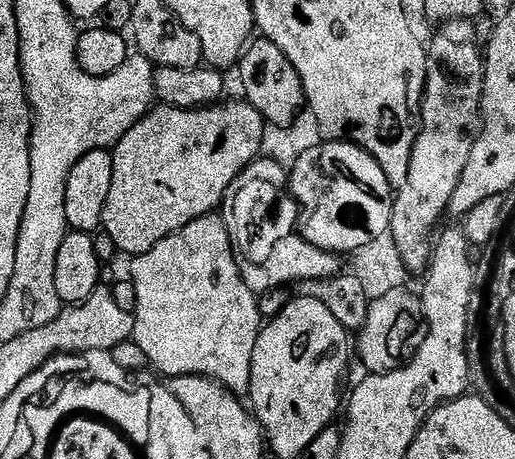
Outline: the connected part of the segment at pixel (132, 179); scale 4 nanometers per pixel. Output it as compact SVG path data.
M245 101L239 103L219 102L212 107L199 107L196 111L185 111L179 107L167 107L165 105L155 106L153 109L140 120L132 129L128 129L128 133L118 142L117 147L113 148L114 168L112 169L112 189L108 192L108 205L104 205L104 217L102 218L101 230L106 231L106 235L123 251L127 257L135 255L143 255L148 253L148 249L152 249L152 245L156 245L164 237L168 237L172 232L179 231L184 225L188 225L192 221L196 221L200 217L217 212L221 208L228 189L232 185L232 181L236 181L236 177L244 170L249 163L254 162L263 154L262 142L266 139L266 131L268 132L268 124L252 104Z

